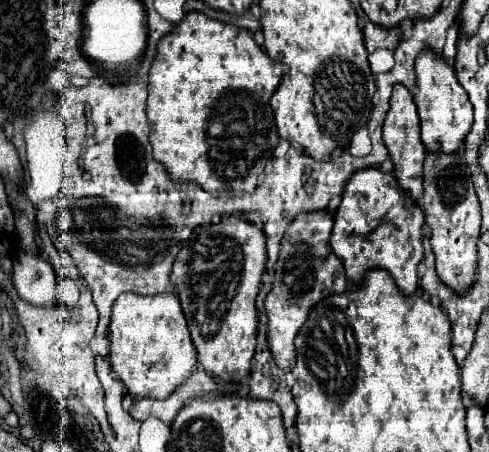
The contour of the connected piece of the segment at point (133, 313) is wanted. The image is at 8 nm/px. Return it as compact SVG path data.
M136 293L120 295L110 311L108 333L108 363L134 401L144 397L166 399L190 377L196 365L194 343L190 341L190 331L186 329L182 307L174 293L152 297Z

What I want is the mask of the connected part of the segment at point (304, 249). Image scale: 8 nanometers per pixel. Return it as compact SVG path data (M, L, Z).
M302 213L296 217L282 239L280 257L274 273L274 287L266 297L266 315L268 315L268 347L276 365L284 371L292 369L296 347L294 339L302 329L310 309L324 297L332 293L346 291L346 273L342 261L330 249L330 231L332 215L322 213Z

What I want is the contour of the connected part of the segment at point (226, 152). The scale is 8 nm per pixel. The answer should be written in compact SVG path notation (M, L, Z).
M192 11L186 13L186 17L180 21L180 25L176 25L172 29L172 33L160 41L158 45L158 55L150 67L150 85L148 85L148 123L150 123L150 143L154 149L154 157L166 167L168 175L178 181L178 183L194 183L196 187L212 193L212 195L220 195L220 193L228 193L228 191L252 191L252 183L260 181L264 175L264 169L268 165L268 161L274 157L274 151L278 147L278 129L274 123L274 113L270 107L270 97L276 91L276 87L282 81L282 67L270 59L266 55L266 51L262 51L252 33L246 29L238 29L214 19L208 19L206 15Z

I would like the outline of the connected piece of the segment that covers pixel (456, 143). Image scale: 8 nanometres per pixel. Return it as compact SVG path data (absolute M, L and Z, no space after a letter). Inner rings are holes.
M422 51L416 61L416 77L418 77L418 93L414 95L420 123L422 123L422 141L430 153L456 153L470 129L472 129L472 105L468 101L466 91L456 79L454 69L442 59L434 57L430 51Z

